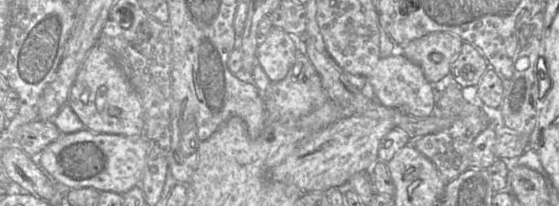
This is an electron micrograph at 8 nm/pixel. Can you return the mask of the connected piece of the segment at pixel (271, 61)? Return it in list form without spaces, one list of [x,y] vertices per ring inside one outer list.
[[[273,27],[267,36],[260,38],[257,63],[271,82],[283,80],[295,63],[300,42],[284,30]]]

